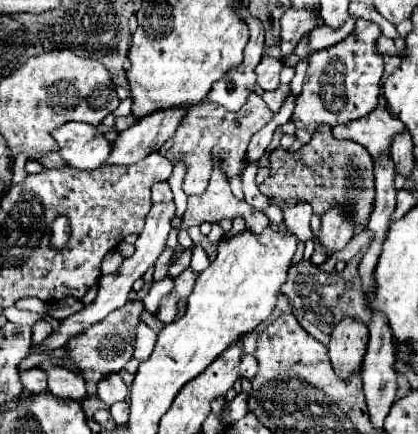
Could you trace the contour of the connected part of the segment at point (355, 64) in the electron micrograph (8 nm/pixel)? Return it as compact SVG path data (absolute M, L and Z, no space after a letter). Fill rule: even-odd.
M357 19L355 25L357 41L341 41L329 49L311 53L303 91L297 97L297 105L291 117L291 121L297 125L295 137L301 143L309 143L311 135L321 123L335 127L339 123L361 119L377 107L381 95L381 77L383 77L383 57L375 49L379 35L381 29L377 23L367 19Z

